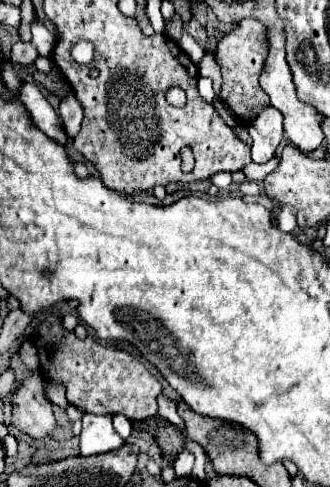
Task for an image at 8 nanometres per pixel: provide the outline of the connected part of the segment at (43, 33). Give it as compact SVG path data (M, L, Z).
M33 23L31 31L33 31L33 39L31 39L31 43L37 47L39 55L47 57L47 55L51 53L51 33L49 33L41 23Z

